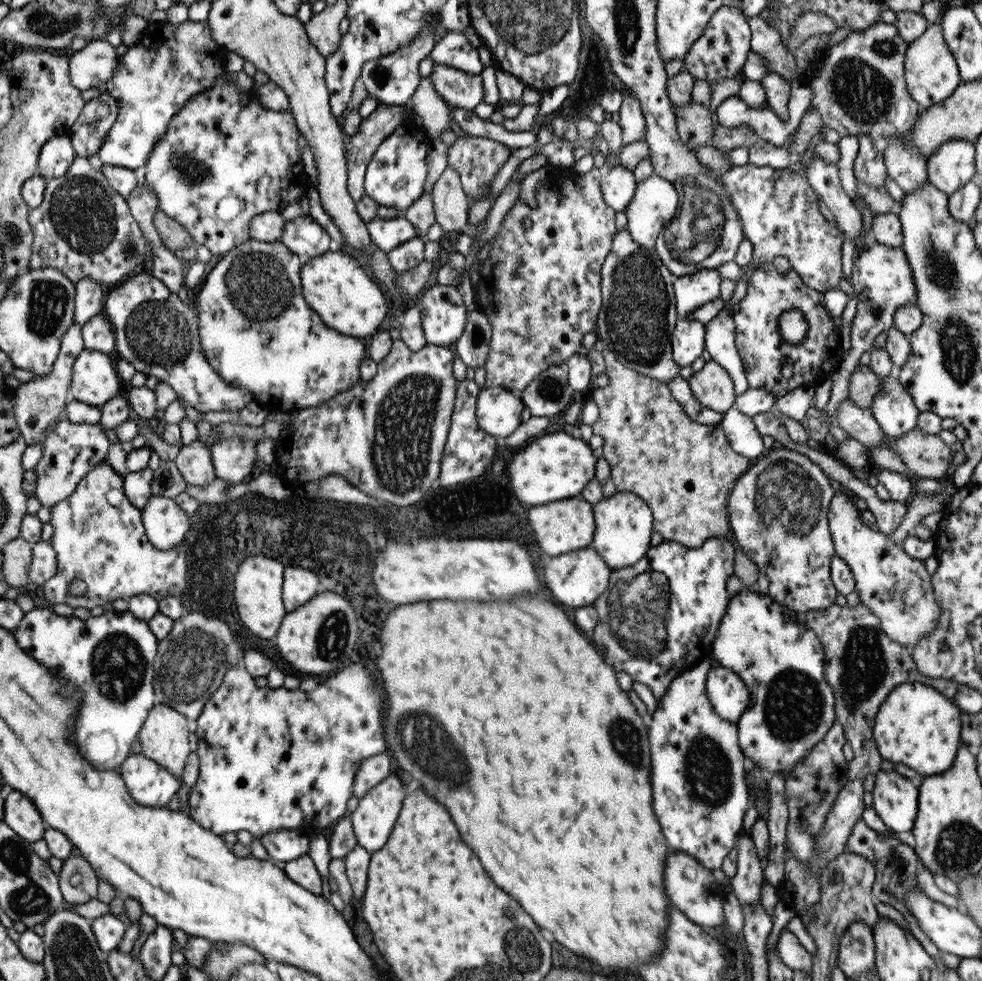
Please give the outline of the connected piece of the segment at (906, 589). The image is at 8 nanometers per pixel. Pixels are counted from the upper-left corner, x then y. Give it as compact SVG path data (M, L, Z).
M834 492L827 511L834 554L849 567L851 575L853 575L854 589L859 595L859 603L865 605L869 609L869 613L879 619L879 626L883 634L889 636L893 643L897 643L910 651L917 645L921 636L926 636L938 623L939 606L933 598L930 575L925 571L924 561L911 558L903 550L902 543L893 543L893 541L887 539L886 534L869 529L862 522L859 512L855 504L851 503L846 495Z

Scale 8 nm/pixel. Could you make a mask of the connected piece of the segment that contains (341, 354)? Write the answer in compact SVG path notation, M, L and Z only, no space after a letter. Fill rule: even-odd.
M249 241L239 244L232 248L227 254L224 254L219 261L213 266L210 272L205 276L201 289L197 292L195 298L197 318L198 318L198 337L199 344L202 350L202 355L205 360L211 365L211 368L217 372L217 376L223 382L245 388L252 395L252 400L255 401L267 414L275 414L276 412L284 414L294 414L302 407L314 407L321 404L329 397L335 396L338 392L346 391L352 387L355 382L359 382L359 363L366 354L366 338L355 338L353 336L345 336L339 334L336 330L327 328L321 322L321 319L305 302L300 289L299 271L303 259L296 254L289 252L285 245L279 241L267 243L262 241Z

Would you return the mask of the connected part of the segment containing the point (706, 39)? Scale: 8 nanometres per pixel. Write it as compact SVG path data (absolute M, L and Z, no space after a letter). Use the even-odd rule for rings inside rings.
M726 4L719 7L707 22L705 30L683 55L683 70L694 79L721 80L741 76L741 68L750 51L750 28L742 11L737 5Z

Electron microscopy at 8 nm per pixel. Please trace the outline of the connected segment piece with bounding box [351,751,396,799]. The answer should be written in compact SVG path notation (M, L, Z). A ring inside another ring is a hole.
M386 751L364 758L357 765L353 777L352 795L360 799L370 788L395 771L393 760Z

